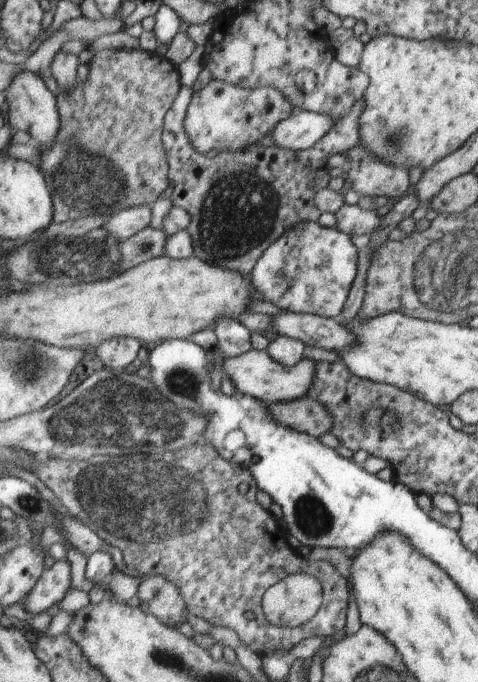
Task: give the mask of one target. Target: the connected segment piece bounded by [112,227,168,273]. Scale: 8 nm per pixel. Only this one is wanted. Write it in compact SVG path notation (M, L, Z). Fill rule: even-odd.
M147 227L138 232L129 240L122 242L122 262L113 264L112 272L125 272L144 262L156 259L166 254L166 242L168 235L163 228Z

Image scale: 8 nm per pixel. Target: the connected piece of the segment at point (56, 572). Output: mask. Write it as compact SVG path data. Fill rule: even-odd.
M66 558L59 559L54 565L47 567L25 599L25 610L34 615L45 612L53 604L59 604L73 586L71 572L71 564Z

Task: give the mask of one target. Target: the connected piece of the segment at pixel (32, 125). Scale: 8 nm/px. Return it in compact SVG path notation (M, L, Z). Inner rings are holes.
M21 71L12 80L6 91L5 102L9 105L5 120L15 131L24 130L41 145L52 143L61 128L61 117L57 106L57 94L47 88L39 73Z

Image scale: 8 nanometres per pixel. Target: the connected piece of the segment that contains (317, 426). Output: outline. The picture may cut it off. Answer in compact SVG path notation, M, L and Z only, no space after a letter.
M309 397L284 403L269 403L267 406L275 421L312 437L330 432L335 422L335 416L332 416L326 406Z

